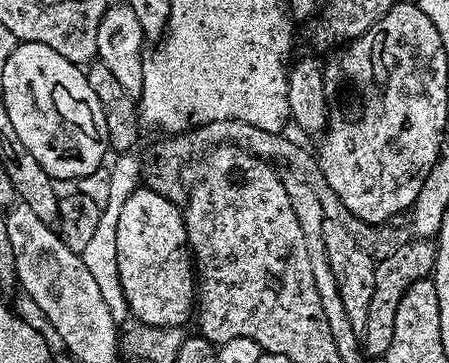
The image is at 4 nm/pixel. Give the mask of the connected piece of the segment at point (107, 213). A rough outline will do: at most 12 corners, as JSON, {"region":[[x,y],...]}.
{"region":[[121,154],[109,168],[111,196],[81,252],[103,302],[118,322],[130,319],[117,261],[123,202],[139,186],[143,164]]}

